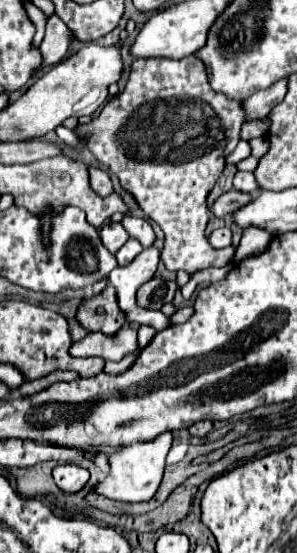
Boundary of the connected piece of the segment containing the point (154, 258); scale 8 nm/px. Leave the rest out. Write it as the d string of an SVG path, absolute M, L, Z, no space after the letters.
M155 246L145 248L131 264L119 266L109 274L109 282L117 290L117 302L121 312L125 314L127 322L149 324L155 330L167 328L167 316L163 312L153 312L137 306L137 290L155 276L159 264L159 250Z

